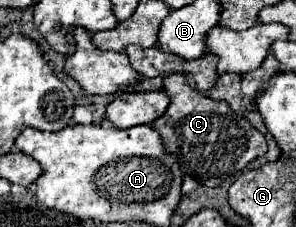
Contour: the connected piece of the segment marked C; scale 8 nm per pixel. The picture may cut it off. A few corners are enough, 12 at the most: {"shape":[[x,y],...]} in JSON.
{"shape":[[166,77],[166,151],[218,187],[266,153],[248,119]]}

